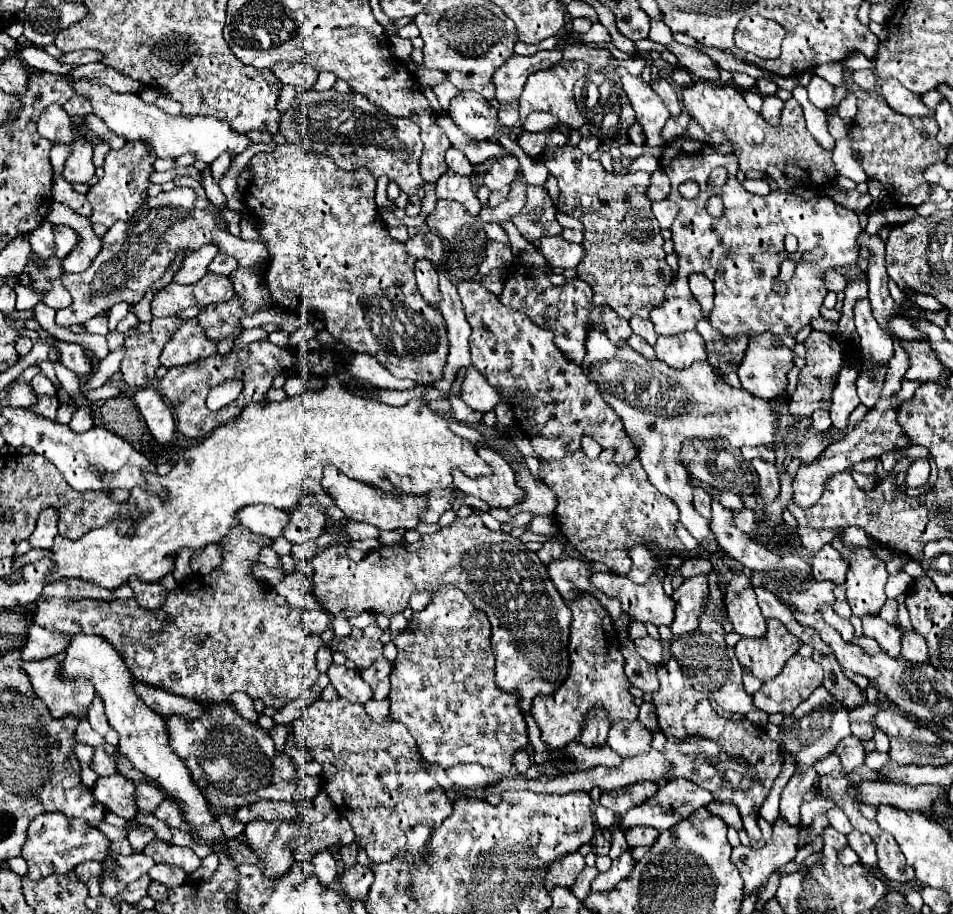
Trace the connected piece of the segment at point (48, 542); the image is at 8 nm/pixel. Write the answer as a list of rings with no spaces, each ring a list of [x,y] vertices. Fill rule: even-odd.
[[[43,509],[39,519],[37,519],[37,527],[29,537],[31,547],[51,547],[53,545],[53,537],[57,535],[57,511],[55,509]]]

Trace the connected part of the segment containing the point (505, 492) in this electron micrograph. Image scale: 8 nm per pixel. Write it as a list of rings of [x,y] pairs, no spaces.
[[[479,447],[479,455],[493,467],[493,475],[469,479],[463,473],[455,471],[453,473],[455,487],[465,491],[467,495],[483,499],[489,507],[511,509],[519,505],[519,501],[525,499],[525,491],[517,485],[515,471],[511,469],[511,465],[489,447]]]

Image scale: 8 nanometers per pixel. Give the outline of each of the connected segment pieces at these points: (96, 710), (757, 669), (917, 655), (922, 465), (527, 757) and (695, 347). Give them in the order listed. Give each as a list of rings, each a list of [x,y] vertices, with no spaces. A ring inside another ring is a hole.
[[[95,697],[91,709],[89,709],[89,723],[93,729],[101,729],[105,727],[105,713],[103,713],[103,701],[99,697]]]
[[[767,619],[767,633],[759,639],[741,637],[735,645],[735,655],[741,667],[749,667],[755,677],[767,681],[781,673],[785,661],[795,655],[801,645],[781,621]]]
[[[903,633],[901,655],[913,663],[929,663],[927,645],[919,633]]]
[[[913,459],[907,473],[905,473],[905,485],[921,489],[929,479],[929,471],[931,469],[929,469],[927,459]]]
[[[521,749],[519,753],[515,753],[515,757],[513,757],[513,767],[515,767],[517,773],[525,773],[531,765],[533,765],[533,761],[531,761],[531,753],[529,753],[527,749]]]
[[[693,329],[675,337],[659,337],[655,343],[657,359],[675,369],[687,369],[699,359],[707,359],[705,341]]]

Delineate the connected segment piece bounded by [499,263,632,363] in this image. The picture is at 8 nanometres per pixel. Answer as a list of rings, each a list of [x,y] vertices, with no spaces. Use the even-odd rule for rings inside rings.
[[[514,263],[509,269],[517,269],[513,272],[503,287],[499,300],[503,305],[513,307],[517,311],[523,311],[535,325],[547,327],[555,333],[555,343],[557,347],[575,363],[581,363],[581,357],[585,355],[585,343],[587,337],[587,327],[593,321],[603,321],[607,325],[609,337],[613,343],[621,343],[632,334],[629,322],[619,315],[615,315],[613,310],[603,307],[596,307],[591,301],[591,287],[585,281],[573,281],[566,283],[563,287],[555,287],[543,271],[537,271],[535,267],[527,267],[519,263]],[[547,293],[555,293],[555,299],[547,297]]]

